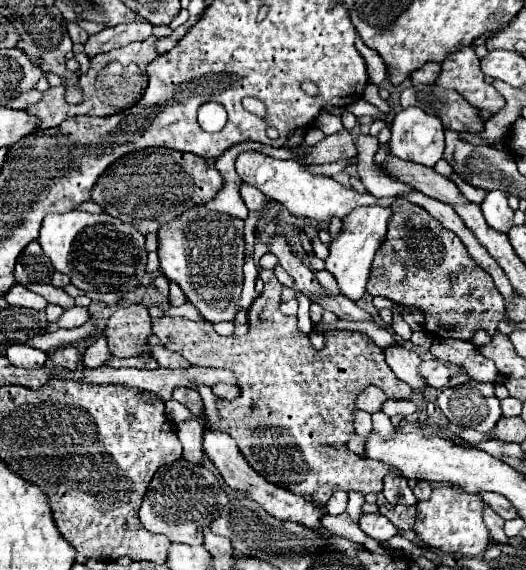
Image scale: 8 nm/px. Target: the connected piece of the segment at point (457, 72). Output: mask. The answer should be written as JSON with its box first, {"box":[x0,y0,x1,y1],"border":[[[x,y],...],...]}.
{"box":[436,48,504,114],"border":[[[462,48],[454,56],[442,62],[442,72],[436,80],[442,88],[452,88],[460,92],[472,106],[496,114],[504,108],[504,97],[494,90],[492,84],[484,82],[484,74],[478,72],[478,58],[474,48]]]}

